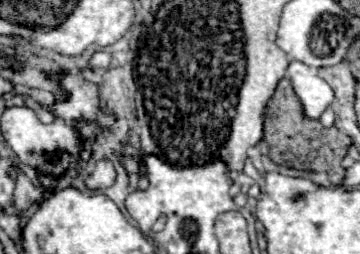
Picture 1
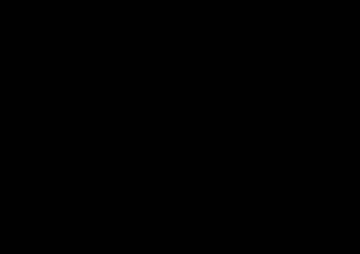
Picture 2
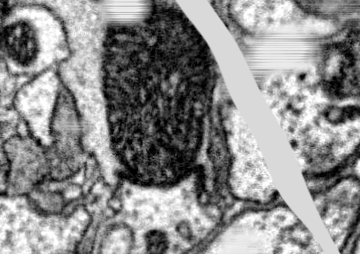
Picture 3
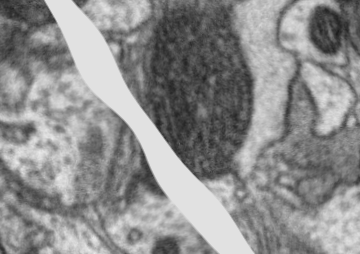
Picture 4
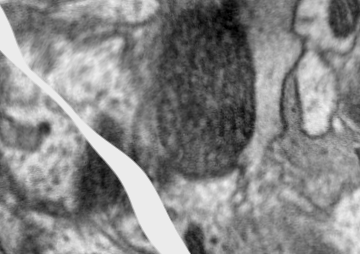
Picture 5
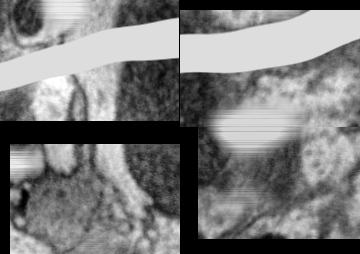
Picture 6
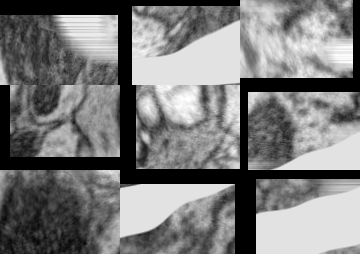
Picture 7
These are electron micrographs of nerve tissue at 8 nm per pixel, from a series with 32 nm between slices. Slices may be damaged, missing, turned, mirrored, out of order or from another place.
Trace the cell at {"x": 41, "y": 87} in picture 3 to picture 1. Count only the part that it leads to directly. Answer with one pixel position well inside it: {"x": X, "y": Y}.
{"x": 316, "y": 95}

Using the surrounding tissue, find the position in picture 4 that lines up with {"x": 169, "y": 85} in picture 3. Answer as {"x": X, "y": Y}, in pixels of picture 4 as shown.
{"x": 183, "y": 71}

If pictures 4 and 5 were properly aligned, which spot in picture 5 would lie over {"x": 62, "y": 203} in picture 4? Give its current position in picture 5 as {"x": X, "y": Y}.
{"x": 67, "y": 206}

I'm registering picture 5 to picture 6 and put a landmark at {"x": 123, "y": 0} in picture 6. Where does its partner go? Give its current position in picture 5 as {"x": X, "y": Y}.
{"x": 233, "y": 20}

